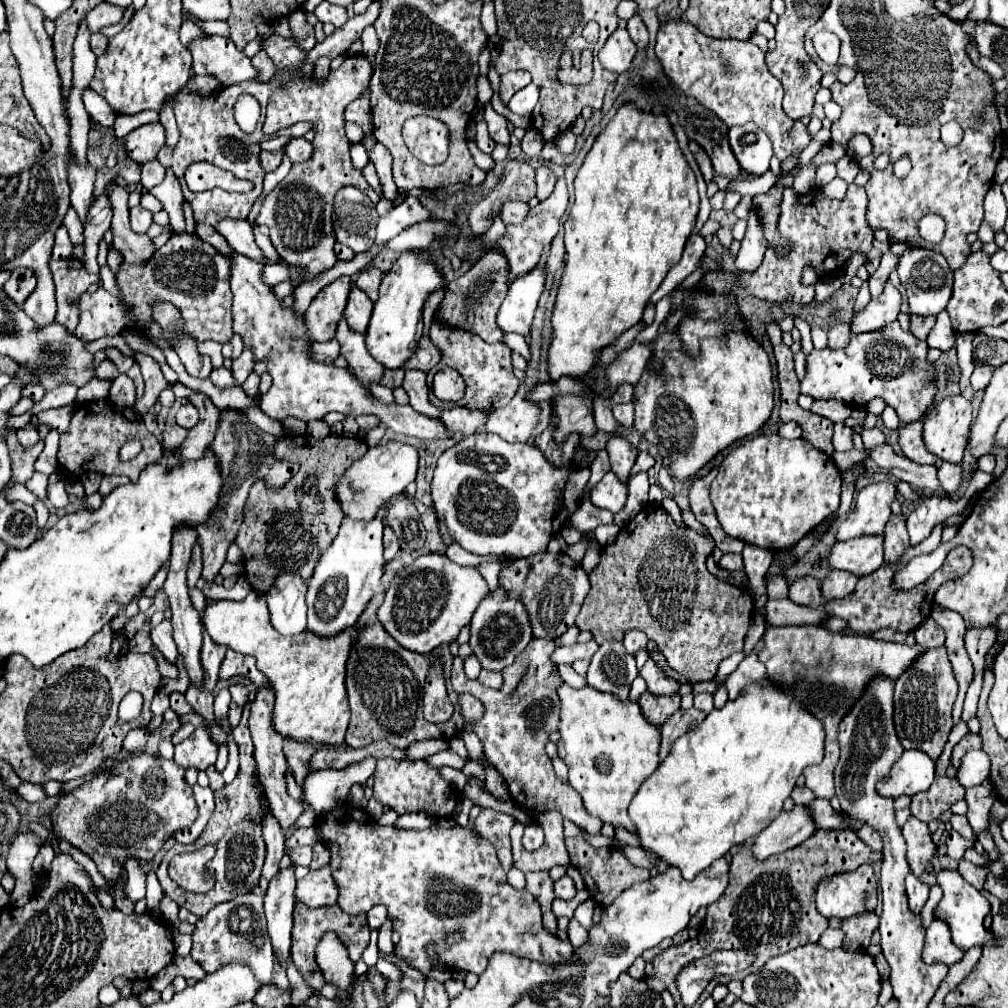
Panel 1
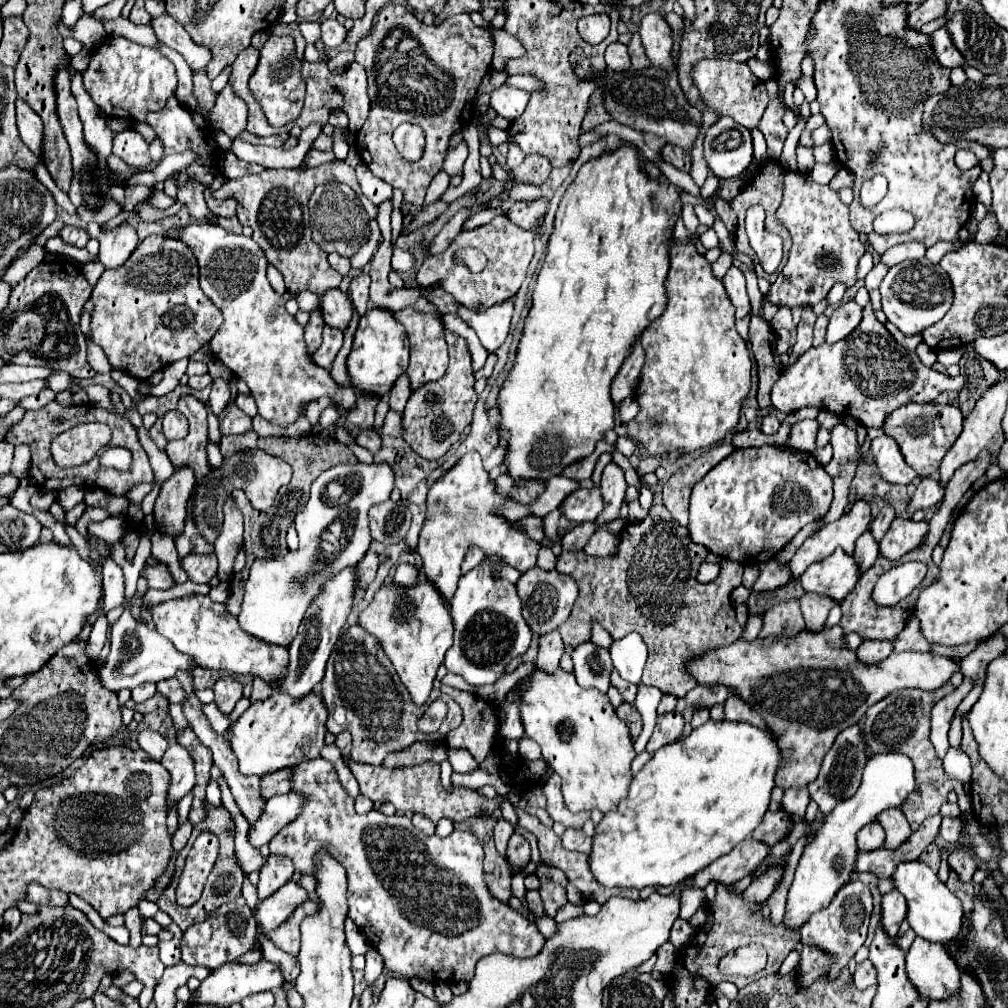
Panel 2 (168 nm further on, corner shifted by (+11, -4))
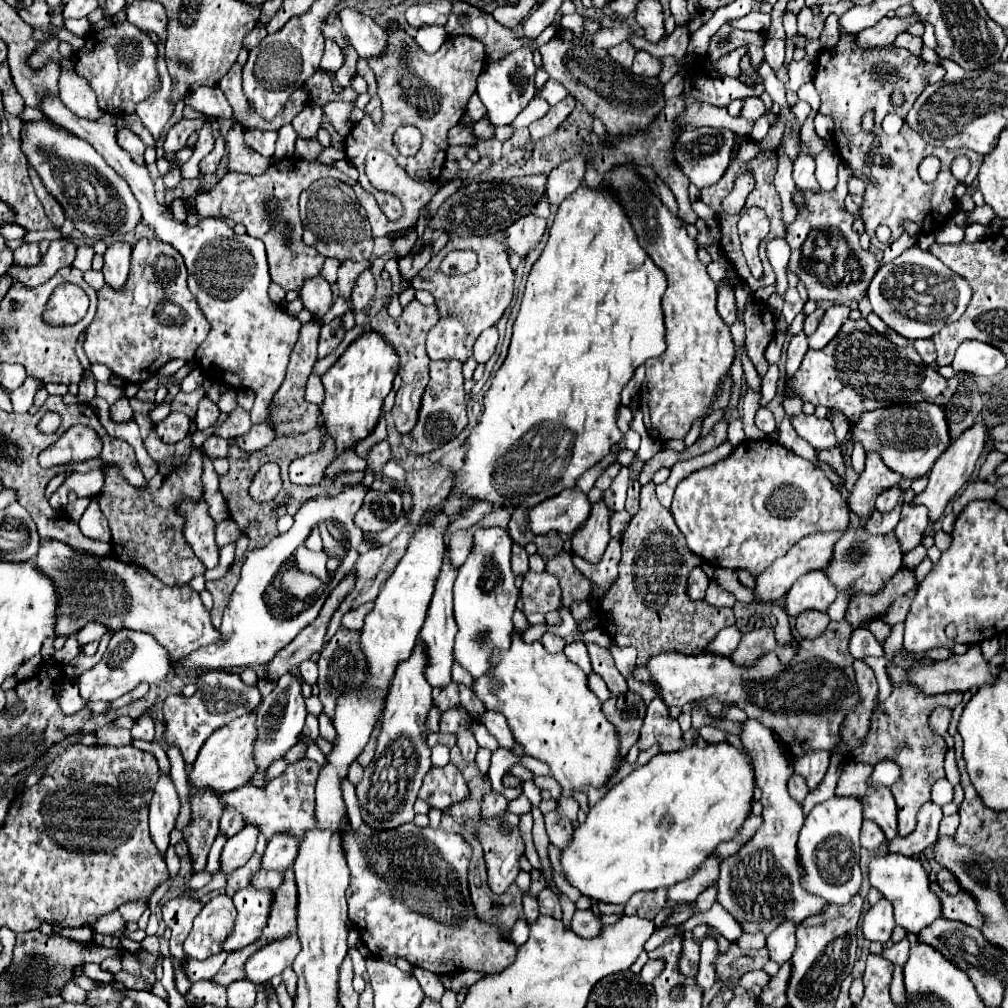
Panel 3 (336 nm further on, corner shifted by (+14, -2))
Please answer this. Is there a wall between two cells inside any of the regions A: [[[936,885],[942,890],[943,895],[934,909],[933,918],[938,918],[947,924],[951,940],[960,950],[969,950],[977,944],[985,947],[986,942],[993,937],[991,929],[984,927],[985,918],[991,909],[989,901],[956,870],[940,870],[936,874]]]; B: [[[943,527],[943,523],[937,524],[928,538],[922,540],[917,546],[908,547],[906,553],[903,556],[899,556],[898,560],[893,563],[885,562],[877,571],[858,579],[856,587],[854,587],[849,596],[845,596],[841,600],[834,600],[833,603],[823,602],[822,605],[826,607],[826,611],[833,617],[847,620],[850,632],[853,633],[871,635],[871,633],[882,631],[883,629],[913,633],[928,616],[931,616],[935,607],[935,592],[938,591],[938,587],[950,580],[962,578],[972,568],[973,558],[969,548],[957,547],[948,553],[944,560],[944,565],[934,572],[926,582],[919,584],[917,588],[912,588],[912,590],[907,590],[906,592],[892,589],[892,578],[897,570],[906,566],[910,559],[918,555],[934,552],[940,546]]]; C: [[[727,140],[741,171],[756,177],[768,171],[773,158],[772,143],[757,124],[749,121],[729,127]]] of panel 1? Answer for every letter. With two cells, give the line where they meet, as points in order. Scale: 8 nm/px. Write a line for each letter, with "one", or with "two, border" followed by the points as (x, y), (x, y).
A: one
B: one
C: one

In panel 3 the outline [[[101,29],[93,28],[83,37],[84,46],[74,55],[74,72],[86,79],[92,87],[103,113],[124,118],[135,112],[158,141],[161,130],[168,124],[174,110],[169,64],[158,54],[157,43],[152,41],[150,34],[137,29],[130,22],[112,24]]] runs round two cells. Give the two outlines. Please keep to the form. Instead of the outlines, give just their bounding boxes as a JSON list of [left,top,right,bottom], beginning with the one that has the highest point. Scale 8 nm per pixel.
[[73,21,160,117],[135,54,174,141]]

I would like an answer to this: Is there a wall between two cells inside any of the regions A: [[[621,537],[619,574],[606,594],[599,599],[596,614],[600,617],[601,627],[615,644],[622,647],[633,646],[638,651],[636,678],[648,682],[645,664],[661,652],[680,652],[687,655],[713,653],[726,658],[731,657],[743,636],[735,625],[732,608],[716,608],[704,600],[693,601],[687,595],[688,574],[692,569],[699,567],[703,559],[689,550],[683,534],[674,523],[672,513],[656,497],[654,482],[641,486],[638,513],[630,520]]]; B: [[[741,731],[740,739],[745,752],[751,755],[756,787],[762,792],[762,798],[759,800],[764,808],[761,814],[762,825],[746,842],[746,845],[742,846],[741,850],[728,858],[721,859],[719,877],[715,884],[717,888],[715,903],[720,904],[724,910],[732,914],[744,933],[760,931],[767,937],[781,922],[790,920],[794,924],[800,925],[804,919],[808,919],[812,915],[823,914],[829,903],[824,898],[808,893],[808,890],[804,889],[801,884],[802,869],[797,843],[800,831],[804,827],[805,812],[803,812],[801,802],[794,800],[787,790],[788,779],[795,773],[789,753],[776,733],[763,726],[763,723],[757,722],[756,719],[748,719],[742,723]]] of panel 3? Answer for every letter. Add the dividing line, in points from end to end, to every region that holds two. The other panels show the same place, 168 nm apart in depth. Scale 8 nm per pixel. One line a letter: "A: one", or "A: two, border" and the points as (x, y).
A: two, border (734, 625), (724, 627), (703, 648), (704, 652)
B: one

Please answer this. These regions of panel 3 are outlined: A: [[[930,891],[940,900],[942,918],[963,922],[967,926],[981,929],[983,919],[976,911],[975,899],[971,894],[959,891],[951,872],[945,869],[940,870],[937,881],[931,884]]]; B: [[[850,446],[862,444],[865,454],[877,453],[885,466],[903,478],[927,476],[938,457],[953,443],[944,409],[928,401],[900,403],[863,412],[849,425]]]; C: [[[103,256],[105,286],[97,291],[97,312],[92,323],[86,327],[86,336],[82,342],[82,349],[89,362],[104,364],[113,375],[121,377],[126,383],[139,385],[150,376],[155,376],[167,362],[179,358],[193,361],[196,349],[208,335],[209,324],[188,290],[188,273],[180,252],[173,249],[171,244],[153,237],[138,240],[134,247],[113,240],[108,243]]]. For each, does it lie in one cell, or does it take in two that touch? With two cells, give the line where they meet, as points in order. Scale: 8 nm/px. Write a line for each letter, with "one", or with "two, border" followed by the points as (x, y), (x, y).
A: two, border (937, 880), (938, 886), (946, 893), (954, 894), (959, 892)
B: one
C: two, border (132, 247), (130, 267), (125, 286), (122, 289), (115, 289), (107, 284), (105, 285)

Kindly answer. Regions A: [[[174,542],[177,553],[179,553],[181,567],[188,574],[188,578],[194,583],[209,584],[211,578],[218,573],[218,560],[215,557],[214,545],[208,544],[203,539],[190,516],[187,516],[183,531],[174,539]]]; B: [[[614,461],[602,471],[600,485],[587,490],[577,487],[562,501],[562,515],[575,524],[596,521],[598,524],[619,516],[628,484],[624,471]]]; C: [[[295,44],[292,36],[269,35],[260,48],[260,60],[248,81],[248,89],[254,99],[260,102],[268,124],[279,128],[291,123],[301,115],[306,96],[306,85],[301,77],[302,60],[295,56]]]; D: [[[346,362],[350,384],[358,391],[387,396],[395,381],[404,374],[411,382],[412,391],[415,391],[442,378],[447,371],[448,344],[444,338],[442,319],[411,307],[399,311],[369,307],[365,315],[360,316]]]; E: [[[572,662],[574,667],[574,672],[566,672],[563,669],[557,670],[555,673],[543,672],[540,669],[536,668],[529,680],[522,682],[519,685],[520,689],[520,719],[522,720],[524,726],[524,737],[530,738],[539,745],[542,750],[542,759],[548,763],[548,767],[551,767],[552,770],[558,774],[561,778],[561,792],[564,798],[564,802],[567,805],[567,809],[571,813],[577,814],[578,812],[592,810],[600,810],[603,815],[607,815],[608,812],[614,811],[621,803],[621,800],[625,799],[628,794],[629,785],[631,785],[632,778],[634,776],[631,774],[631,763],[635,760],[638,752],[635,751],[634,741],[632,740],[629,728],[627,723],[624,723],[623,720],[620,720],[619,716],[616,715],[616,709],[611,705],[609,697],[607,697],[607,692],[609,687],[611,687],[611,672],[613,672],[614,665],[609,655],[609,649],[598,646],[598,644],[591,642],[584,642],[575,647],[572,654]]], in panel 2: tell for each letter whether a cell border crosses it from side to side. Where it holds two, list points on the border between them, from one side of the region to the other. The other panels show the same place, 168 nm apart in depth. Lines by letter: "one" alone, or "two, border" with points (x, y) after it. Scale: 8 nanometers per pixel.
A: two, border (213, 553), (193, 552), (180, 559)
B: two, border (600, 485), (599, 491), (602, 495), (603, 508), (595, 518), (596, 520)
C: one
D: two, border (394, 311), (394, 317), (406, 331), (407, 343), (409, 345), (409, 356), (405, 373)
E: two, border (573, 672), (575, 680), (582, 687), (598, 689), (606, 693)

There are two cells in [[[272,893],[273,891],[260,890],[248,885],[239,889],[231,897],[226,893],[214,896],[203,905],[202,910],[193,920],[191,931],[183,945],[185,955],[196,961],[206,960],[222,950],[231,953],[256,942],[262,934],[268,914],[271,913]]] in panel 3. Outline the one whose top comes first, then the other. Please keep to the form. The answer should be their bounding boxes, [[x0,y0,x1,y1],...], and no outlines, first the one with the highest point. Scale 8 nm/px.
[[224,885,273,952],[183,894,236,961]]

